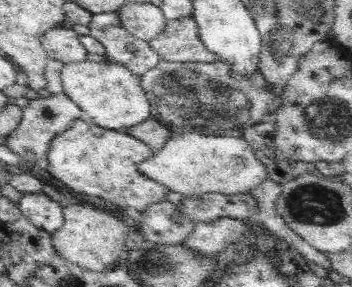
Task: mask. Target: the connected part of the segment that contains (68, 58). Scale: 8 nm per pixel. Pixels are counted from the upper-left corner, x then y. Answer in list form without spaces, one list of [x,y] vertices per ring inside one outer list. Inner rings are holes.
[[[56,27],[41,36],[42,47],[50,59],[66,62],[86,60],[87,51],[80,43],[79,34],[74,29]]]

